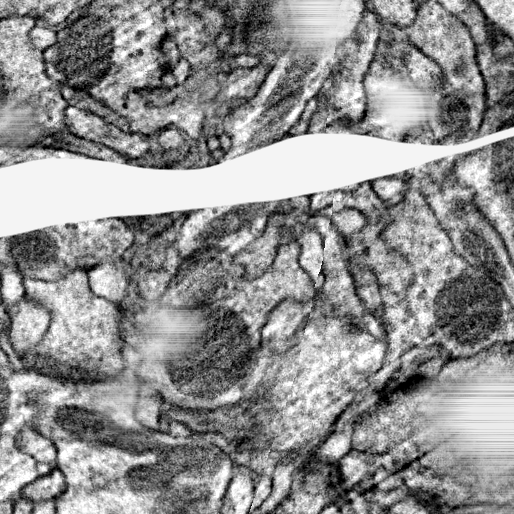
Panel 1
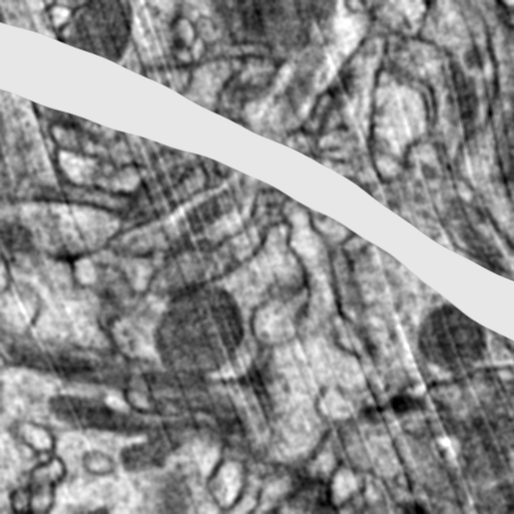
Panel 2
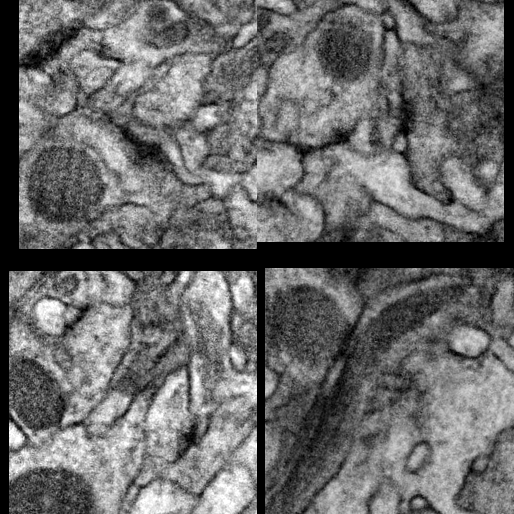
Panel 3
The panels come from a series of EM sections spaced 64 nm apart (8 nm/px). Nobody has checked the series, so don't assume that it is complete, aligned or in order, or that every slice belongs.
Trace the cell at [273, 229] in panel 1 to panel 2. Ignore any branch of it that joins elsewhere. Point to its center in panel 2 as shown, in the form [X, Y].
[241, 249]

